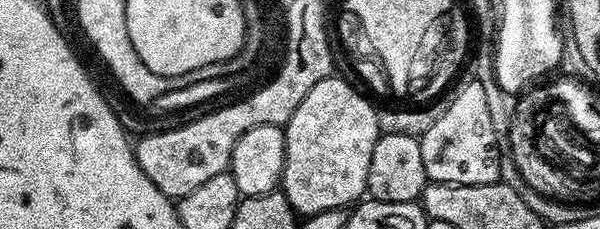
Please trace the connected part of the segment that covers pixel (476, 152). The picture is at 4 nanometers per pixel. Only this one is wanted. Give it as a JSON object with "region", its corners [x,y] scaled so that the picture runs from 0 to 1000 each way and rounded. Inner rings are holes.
{"region":[[[782,349],[762,410],[750,424],[750,472],[743,493],[730,507],[717,559],[700,603],[703,646],[703,716],[710,716],[710,769],[715,795],[735,795],[737,803],[823,803],[835,790],[832,742],[830,611],[823,594],[822,528],[817,524],[817,463],[820,445],[813,428],[803,367],[792,349]]]}

